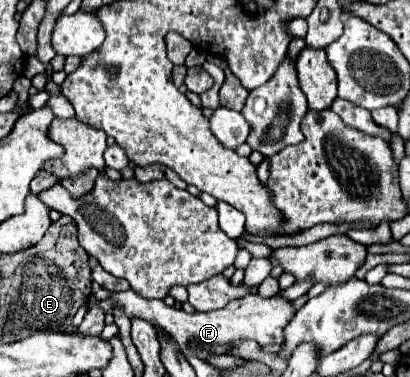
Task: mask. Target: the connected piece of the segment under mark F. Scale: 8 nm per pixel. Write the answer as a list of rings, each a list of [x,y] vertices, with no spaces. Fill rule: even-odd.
[[[133,289],[111,293],[109,299],[95,301],[95,305],[101,307],[105,313],[121,309],[131,319],[137,317],[137,319],[145,319],[153,325],[159,325],[175,339],[175,343],[179,345],[179,351],[185,357],[199,357],[203,361],[209,355],[225,353],[231,345],[235,345],[241,339],[253,339],[259,345],[267,345],[267,343],[281,345],[283,343],[283,327],[295,315],[295,309],[281,295],[275,295],[271,299],[261,299],[259,295],[245,295],[241,299],[235,299],[233,303],[229,303],[223,309],[209,311],[209,313],[193,313],[193,315],[189,315],[177,307],[167,307],[161,299],[141,297]]]

